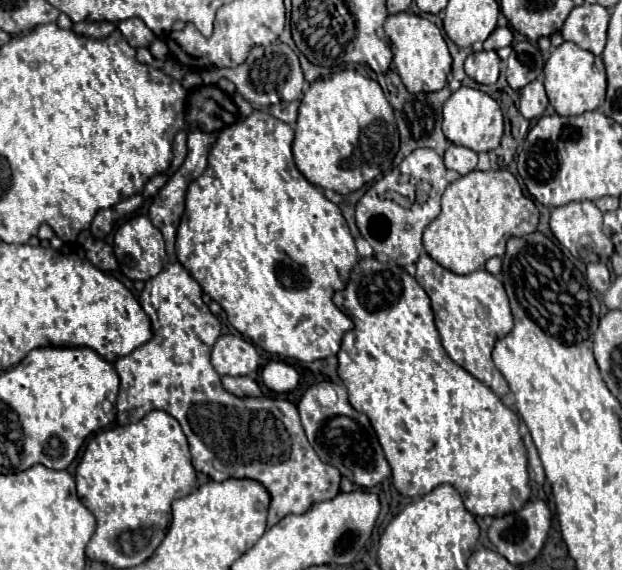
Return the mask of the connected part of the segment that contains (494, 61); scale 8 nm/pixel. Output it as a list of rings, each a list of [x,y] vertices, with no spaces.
[[[478,52],[466,58],[466,74],[478,84],[494,84],[500,76],[500,58],[496,52]]]

